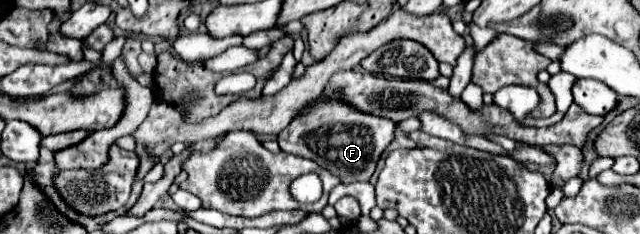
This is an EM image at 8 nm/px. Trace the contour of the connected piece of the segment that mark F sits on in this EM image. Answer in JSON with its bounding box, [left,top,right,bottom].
[278,102,396,184]

